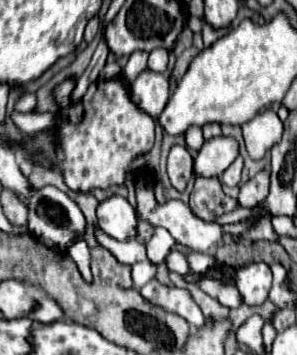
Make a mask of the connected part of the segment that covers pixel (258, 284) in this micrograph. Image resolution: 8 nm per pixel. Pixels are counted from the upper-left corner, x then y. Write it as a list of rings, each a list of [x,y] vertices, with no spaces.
[[[259,262],[259,264],[249,264],[243,266],[239,270],[231,270],[231,268],[223,268],[225,276],[235,276],[237,288],[245,300],[245,304],[249,306],[259,306],[267,300],[269,288],[271,288],[271,270],[267,264]]]

